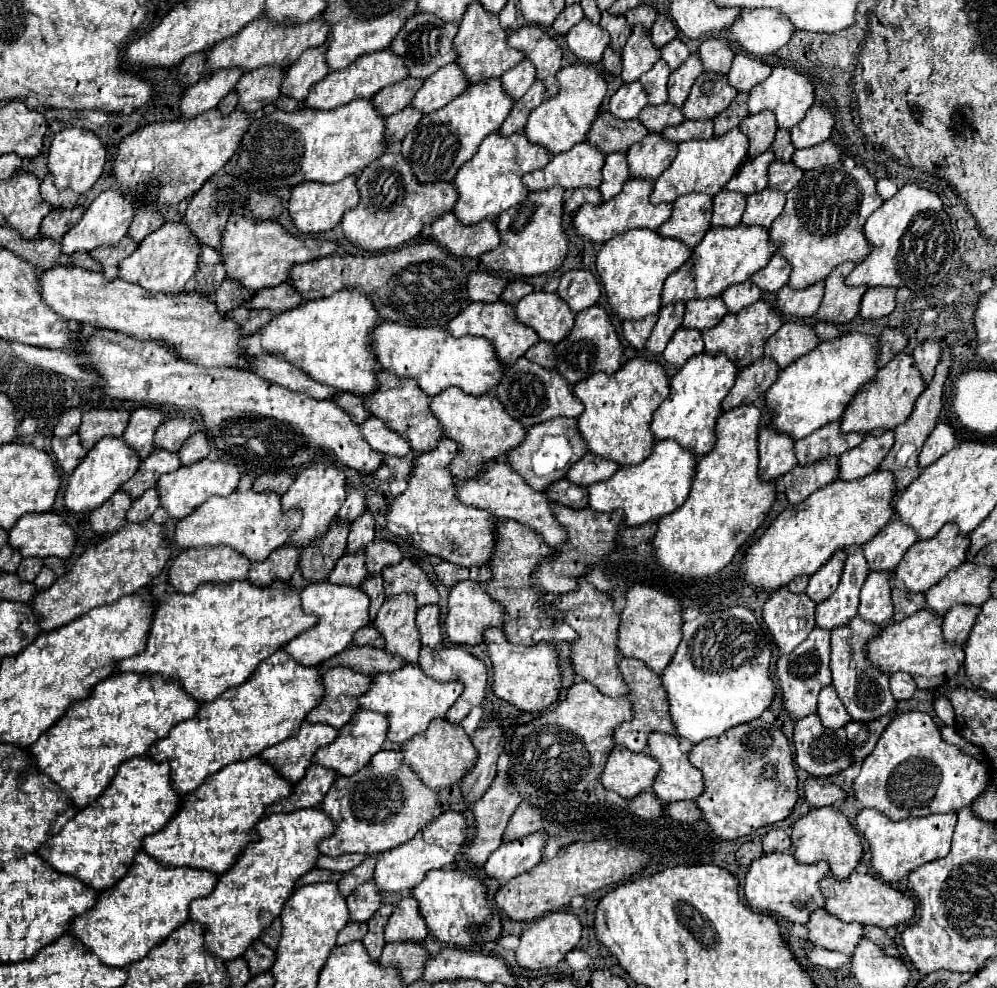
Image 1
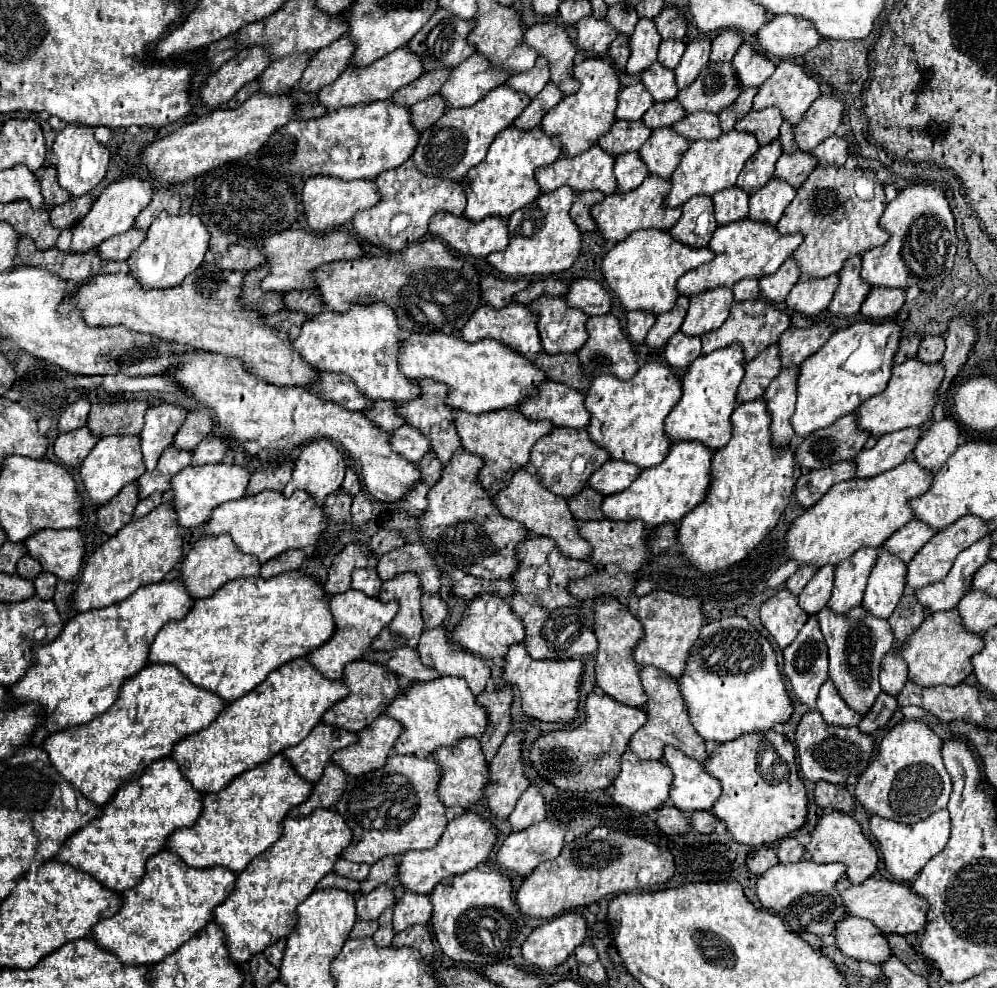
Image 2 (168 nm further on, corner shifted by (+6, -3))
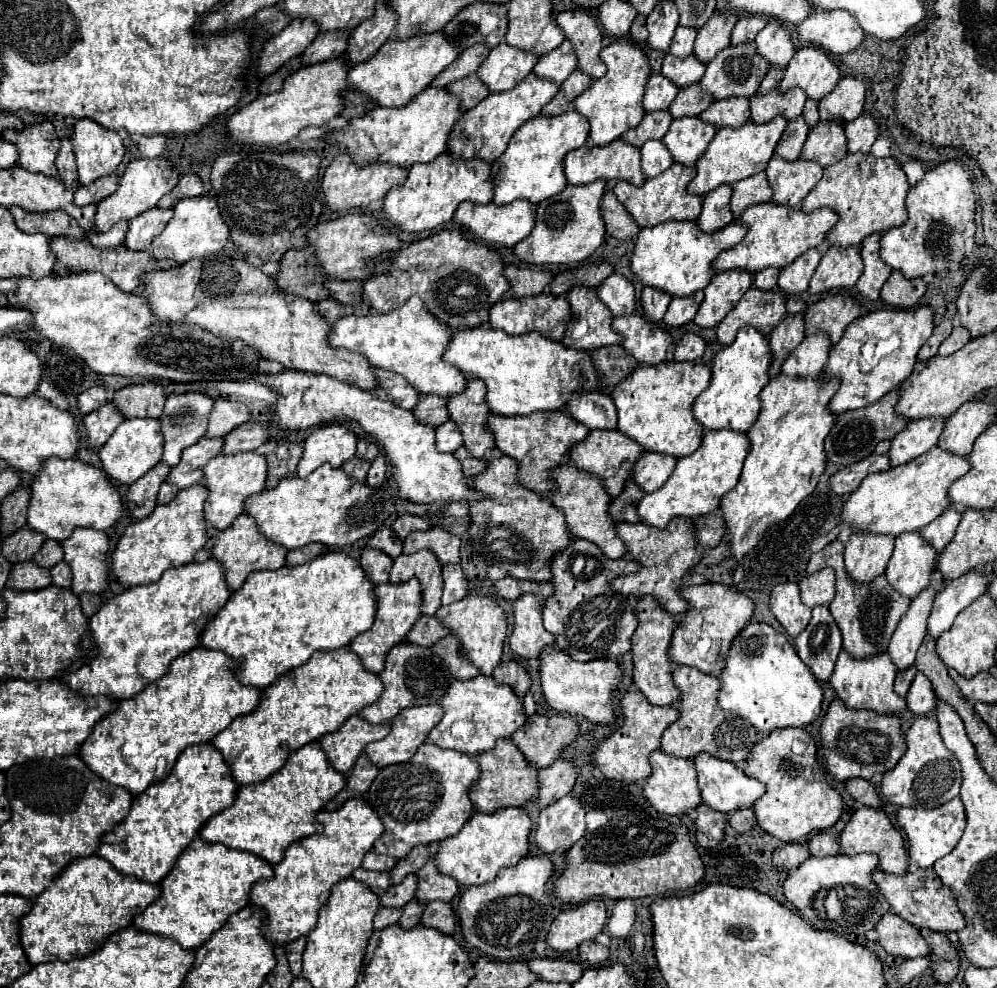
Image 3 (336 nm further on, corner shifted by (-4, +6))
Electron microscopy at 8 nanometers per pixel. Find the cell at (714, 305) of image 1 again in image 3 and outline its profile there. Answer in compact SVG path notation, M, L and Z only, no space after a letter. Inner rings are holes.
M721 271L705 287L705 299L695 315L699 327L717 327L725 315L739 303L745 291L751 287L753 275L747 271Z

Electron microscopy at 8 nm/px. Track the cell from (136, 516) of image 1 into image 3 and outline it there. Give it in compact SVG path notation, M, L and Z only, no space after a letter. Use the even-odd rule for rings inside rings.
M165 481L165 483L161 485L161 491L159 491L159 497L157 497L157 503L159 503L159 505L169 503L177 493L179 493L179 487L177 487L177 485L171 485L171 483Z

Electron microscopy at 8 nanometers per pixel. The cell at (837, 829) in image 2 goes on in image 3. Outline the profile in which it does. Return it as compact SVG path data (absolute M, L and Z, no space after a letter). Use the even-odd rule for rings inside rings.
M859 807L847 827L841 833L841 853L845 855L859 855L859 853L875 853L881 857L881 871L895 873L895 875L905 875L909 867L909 857L905 849L903 835L893 827L889 817L881 809L873 807Z

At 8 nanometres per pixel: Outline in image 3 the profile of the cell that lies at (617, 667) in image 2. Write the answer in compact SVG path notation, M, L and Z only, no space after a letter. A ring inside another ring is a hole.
M643 597L637 605L637 617L639 617L639 627L633 635L633 663L635 663L635 683L641 689L641 693L653 703L661 707L669 707L679 701L681 691L677 689L673 681L673 661L669 657L669 645L673 631L677 629L677 617L667 613L657 599Z

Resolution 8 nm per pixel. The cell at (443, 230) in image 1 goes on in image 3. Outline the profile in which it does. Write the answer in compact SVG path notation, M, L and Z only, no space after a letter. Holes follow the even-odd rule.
M463 201L455 213L455 221L463 227L467 227L479 241L485 241L489 245L505 245L505 247L513 247L517 245L521 239L525 239L531 229L535 227L535 213L537 207L531 201L513 201L509 205L495 205L495 203L487 203L487 205L479 205L473 201Z

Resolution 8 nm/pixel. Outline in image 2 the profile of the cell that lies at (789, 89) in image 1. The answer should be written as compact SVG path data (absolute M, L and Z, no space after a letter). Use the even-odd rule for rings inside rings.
M783 60L775 68L773 76L759 86L757 96L753 98L753 110L777 106L783 114L783 120L797 126L817 96L819 84L795 62Z

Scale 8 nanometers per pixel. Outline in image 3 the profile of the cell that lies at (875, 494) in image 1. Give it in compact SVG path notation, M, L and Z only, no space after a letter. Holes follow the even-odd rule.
M935 447L905 465L865 477L861 487L853 491L845 501L841 521L849 523L853 531L869 529L873 533L885 533L895 537L905 531L919 531L951 507L947 491L953 481L957 481L957 477L963 477L969 469L971 465L967 457Z

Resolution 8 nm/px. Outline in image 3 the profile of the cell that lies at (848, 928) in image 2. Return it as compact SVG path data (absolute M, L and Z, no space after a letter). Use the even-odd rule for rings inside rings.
M887 913L877 923L875 931L879 933L879 943L891 955L897 955L903 959L915 959L915 957L929 957L931 955L931 947L921 937L921 931L915 925L903 921L895 913Z

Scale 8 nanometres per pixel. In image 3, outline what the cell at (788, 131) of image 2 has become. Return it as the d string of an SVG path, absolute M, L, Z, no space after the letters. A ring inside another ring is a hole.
M809 99L809 101L805 103L803 117L805 117L805 121L807 121L809 127L815 127L815 125L819 123L819 109L817 109L817 105L819 105L819 101L813 101L813 99Z

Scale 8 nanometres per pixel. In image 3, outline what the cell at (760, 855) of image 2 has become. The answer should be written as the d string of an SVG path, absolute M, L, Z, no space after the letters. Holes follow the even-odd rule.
M785 843L773 853L773 863L781 869L795 869L799 867L805 859L809 859L809 847L801 843Z

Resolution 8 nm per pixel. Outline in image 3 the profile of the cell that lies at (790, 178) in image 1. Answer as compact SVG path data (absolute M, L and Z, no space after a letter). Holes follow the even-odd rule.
M819 121L811 129L805 141L805 149L801 153L803 159L817 161L823 167L841 161L845 155L847 155L847 137L841 121Z

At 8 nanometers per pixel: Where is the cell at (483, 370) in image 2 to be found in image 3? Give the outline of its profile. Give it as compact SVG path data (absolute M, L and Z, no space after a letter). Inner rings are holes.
M475 327L469 331L457 331L445 351L445 361L451 365L459 365L467 377L475 377L485 381L487 385L487 403L493 413L497 415L529 415L535 411L561 411L569 403L573 393L593 393L603 391L599 381L599 371L593 367L589 351L577 351L565 347L561 341L553 341L541 333L527 333L527 335L507 335L505 331L497 331L491 327Z

